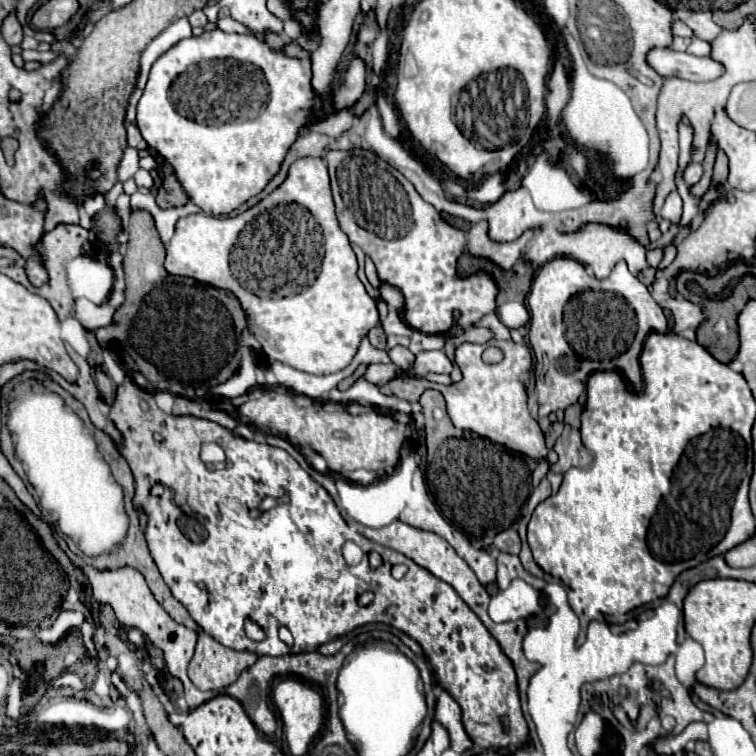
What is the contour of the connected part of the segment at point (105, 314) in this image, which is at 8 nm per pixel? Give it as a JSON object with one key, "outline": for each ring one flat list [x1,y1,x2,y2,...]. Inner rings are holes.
{"outline":[[79,299,77,301,77,319,81,321,83,327,95,331,99,327,107,327,107,325,113,325,113,317,115,317,115,311,117,307,111,307,109,303,103,303,103,305,93,305,91,301,87,299]]}

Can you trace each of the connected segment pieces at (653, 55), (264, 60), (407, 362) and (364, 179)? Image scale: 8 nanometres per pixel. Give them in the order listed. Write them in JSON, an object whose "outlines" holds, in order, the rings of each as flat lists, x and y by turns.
{"outlines":[[[651,49,647,61,659,75,687,81,713,81,725,73,725,65,711,57,695,57,673,49]],[[213,29,199,37,179,41,151,67,147,87,137,105,137,127,147,145,169,161,189,199,205,213,231,213,243,201,257,195,279,171,299,127,307,123,311,111,321,103,311,91,309,59,285,57,275,49,281,47,281,43,277,35,261,43,253,35]],[[393,347,389,351,389,357,401,371,409,371,413,367,413,363,415,363,415,355,407,347]],[[329,151,325,155,325,161,329,165,329,177,331,177,331,191,333,191,333,201,335,201,335,213,337,213,337,221,339,221,339,227,343,229,343,233,349,237,349,241,357,243,375,263,377,267,377,275,379,275,379,281,381,283,387,283,387,285,393,285,401,291,403,299,405,299,405,305,403,305,403,321,411,327,411,329,417,329,421,333,427,333,427,335,445,335,445,333,453,333,453,331,467,331,469,327,475,327,477,321,489,313,495,313,497,309,497,293,499,293,499,285,495,281,495,277,487,271,477,271,469,277,461,277,455,269,457,265,457,259,459,255,463,253,463,231,449,225,447,221,441,219,441,215,435,211,435,207,431,207,427,201,421,199,421,195,415,191,415,187,397,171,393,169,389,163,385,163,383,159,379,159,375,153,361,153,361,151]]]}

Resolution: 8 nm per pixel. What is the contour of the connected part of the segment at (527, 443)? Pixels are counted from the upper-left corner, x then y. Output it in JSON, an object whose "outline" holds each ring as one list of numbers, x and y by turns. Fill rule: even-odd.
{"outline":[[493,339,487,345,463,343,455,351,455,359,463,367,463,381,461,383,437,385,437,383,429,383,423,377,399,375,399,377,391,379,389,383,385,383,381,387,381,391,385,395,397,395,407,401,419,401,419,397,425,389,437,389,443,393,443,397,447,401,447,411,449,411,449,417,455,427,473,431,481,437,487,437,495,443,501,443,511,451,517,451,525,457,531,457,533,461,543,459,549,453,549,449,545,445,545,435,543,435,541,427,537,425,537,421,529,413,525,385,519,375,519,367,533,367,533,357,531,357,529,347,519,345,515,341,497,341,497,339],[489,345,495,345,503,351,505,357,501,363,485,365,481,361,481,351,485,351,485,347,489,347]]}

